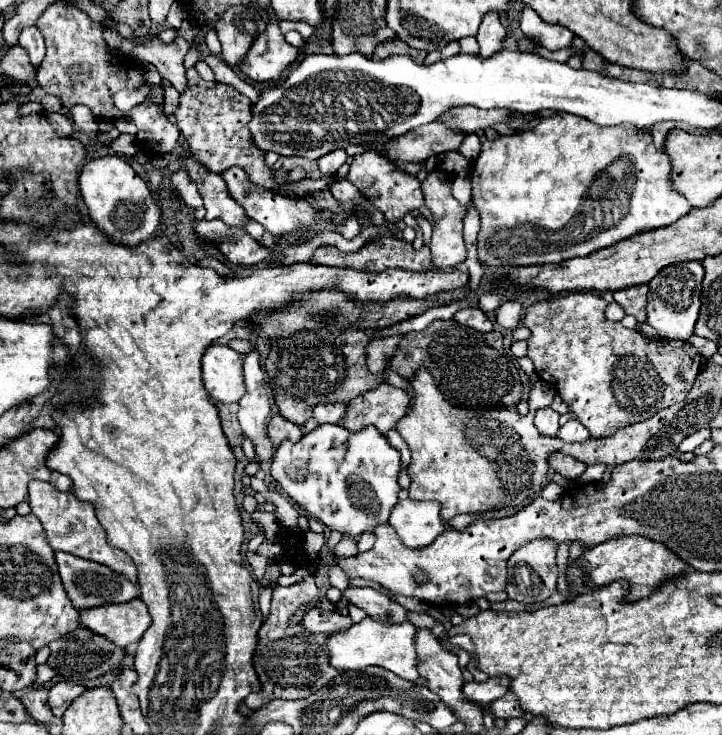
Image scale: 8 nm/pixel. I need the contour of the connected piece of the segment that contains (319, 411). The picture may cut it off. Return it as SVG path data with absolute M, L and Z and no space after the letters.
M337 402L337 404L319 404L313 410L313 418L319 424L337 424L345 416L345 412L347 412L347 404L341 404L341 402Z

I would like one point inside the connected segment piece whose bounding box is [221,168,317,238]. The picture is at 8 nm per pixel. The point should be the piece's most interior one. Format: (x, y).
(279, 214)

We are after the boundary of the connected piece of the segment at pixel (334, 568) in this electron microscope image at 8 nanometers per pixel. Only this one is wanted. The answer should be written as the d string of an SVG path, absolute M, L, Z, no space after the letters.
M333 562L331 568L329 568L329 582L331 582L331 586L339 588L341 592L345 592L345 588L349 586L349 578L345 576L345 572L343 572L335 562Z

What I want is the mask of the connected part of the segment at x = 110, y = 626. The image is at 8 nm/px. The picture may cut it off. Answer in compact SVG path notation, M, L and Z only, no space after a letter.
M135 598L133 602L115 606L97 606L95 610L81 610L81 626L109 638L117 646L129 646L139 642L145 630L151 626L151 616L145 602Z

